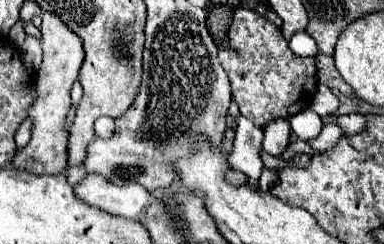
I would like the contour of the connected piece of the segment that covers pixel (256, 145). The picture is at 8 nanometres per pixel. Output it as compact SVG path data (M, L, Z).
M241 115L237 121L233 151L229 153L229 165L237 171L247 173L249 181L259 179L263 171L261 149L263 149L263 129L255 127L247 117Z

